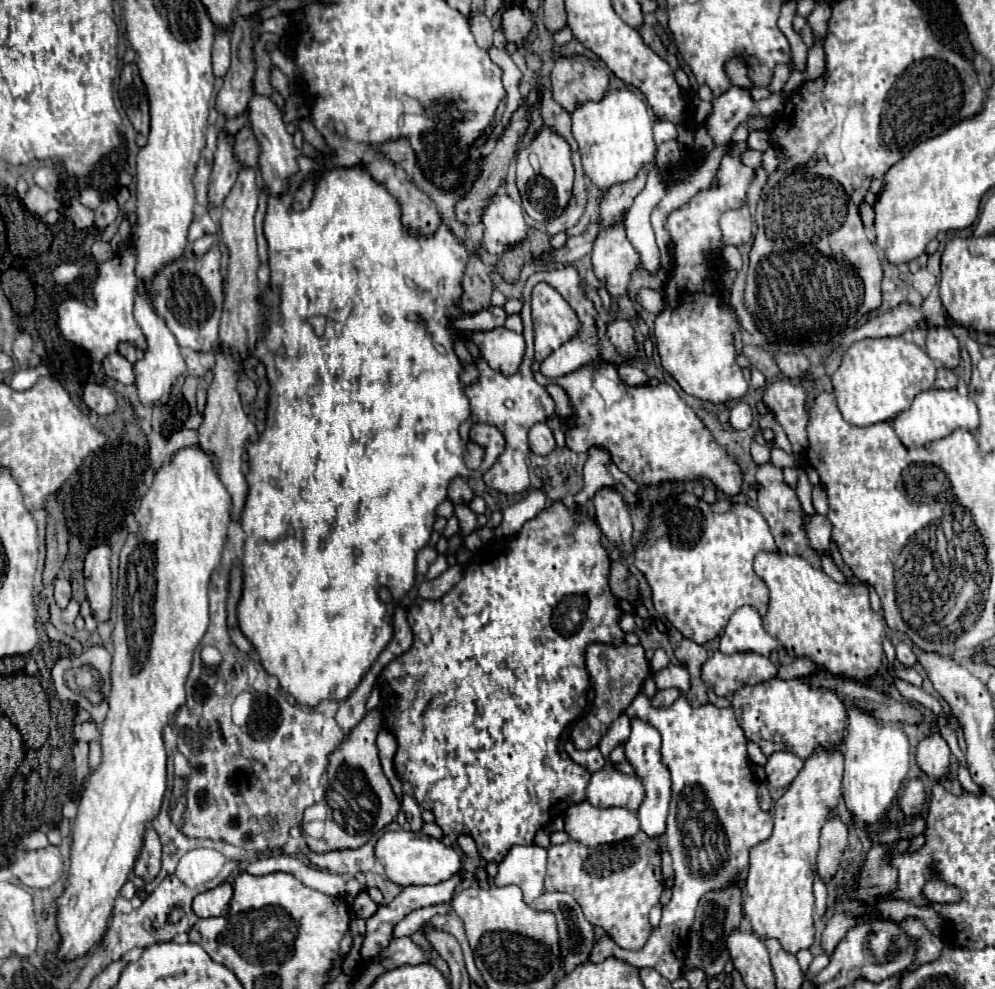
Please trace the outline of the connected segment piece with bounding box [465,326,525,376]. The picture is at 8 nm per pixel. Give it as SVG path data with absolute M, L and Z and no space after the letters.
M501 326L485 332L469 332L465 336L473 340L473 344L483 346L483 358L491 368L497 368L505 376L511 376L519 370L525 354L525 340L521 334Z

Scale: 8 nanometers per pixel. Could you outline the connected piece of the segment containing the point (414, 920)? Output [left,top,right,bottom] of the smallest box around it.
[393,902,453,938]

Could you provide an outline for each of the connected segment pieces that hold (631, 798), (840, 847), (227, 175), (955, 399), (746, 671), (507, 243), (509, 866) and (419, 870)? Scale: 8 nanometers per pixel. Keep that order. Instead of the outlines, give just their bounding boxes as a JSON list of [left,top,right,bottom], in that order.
[[585,766,643,812],[817,816,847,884],[207,132,241,208],[893,390,979,448],[703,652,777,696],[481,194,527,254],[495,844,547,904],[375,830,463,886]]

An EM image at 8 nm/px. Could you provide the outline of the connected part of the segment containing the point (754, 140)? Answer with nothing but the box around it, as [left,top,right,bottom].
[749,130,771,152]

